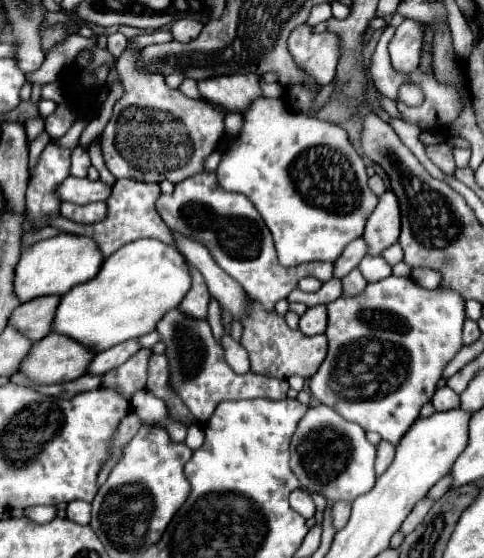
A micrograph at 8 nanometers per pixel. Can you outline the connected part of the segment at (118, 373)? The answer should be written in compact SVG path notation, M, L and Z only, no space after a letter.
M141 349L131 357L131 361L125 361L123 365L107 371L103 375L103 387L115 387L119 393L123 393L127 399L133 397L135 389L143 389L147 381L147 363L151 357L151 349Z

